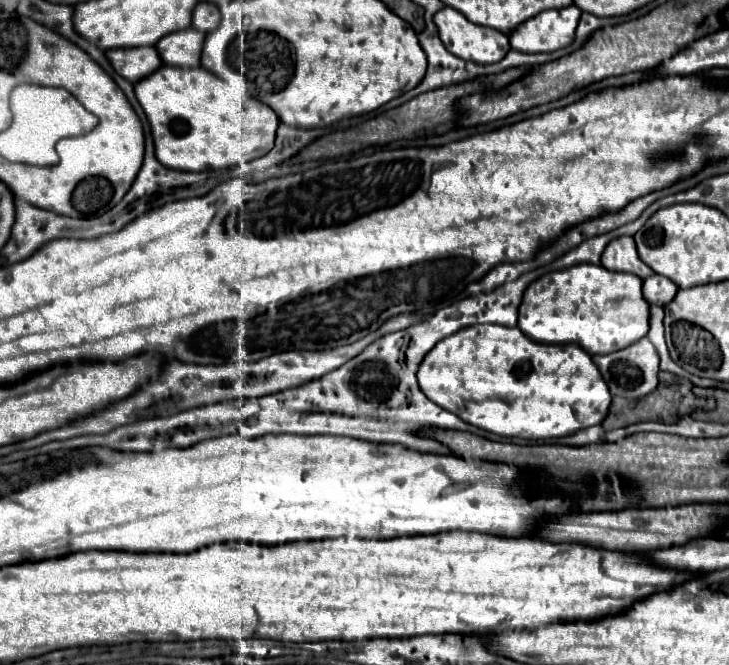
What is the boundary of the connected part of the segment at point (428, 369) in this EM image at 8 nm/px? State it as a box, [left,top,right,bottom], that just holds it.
[417,325,611,439]

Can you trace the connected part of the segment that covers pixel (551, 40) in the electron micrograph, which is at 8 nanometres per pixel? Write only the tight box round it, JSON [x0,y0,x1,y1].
[509,5,581,53]

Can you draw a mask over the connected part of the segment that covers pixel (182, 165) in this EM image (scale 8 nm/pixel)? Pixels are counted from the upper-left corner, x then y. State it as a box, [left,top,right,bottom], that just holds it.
[135,65,279,171]

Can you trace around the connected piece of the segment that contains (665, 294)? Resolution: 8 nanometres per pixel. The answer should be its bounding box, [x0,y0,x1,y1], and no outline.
[643,275,677,305]

